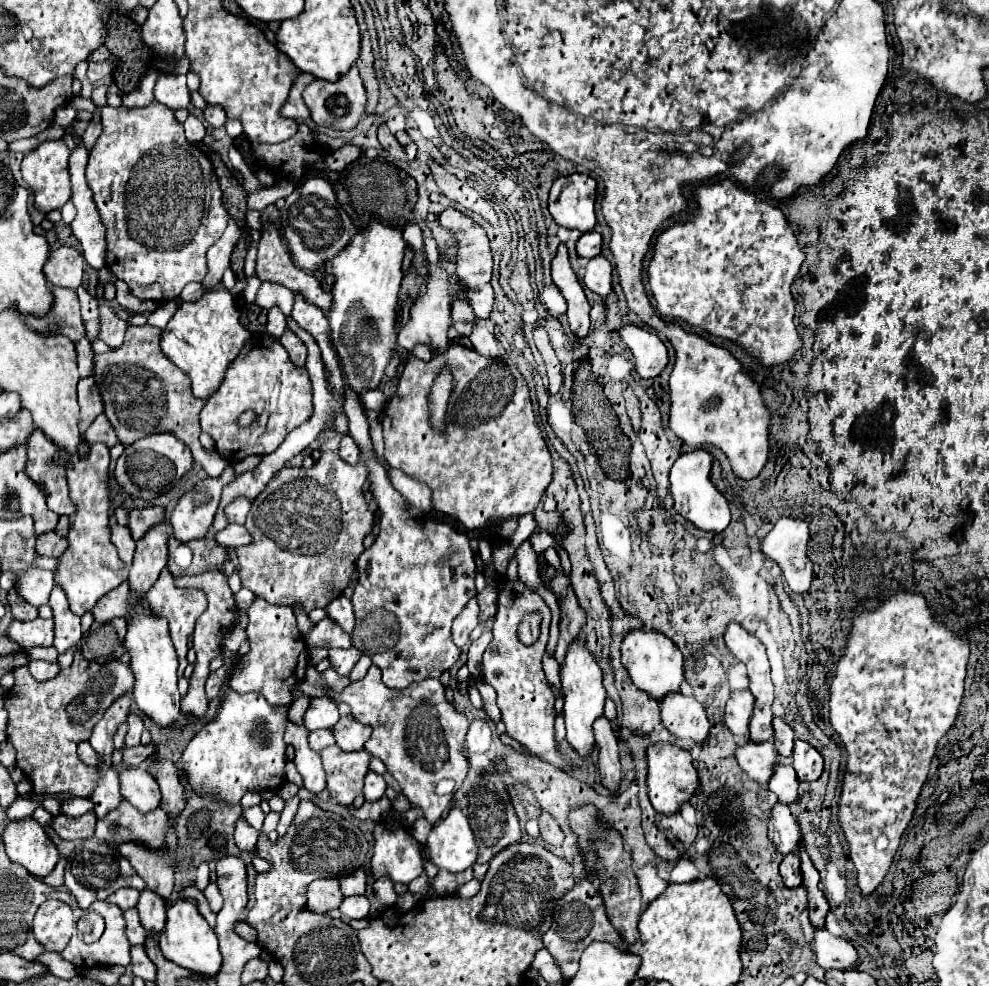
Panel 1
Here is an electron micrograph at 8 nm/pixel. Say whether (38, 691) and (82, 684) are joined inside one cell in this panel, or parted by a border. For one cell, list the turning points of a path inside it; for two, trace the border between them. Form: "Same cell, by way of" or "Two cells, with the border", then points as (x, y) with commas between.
Same cell, by way of (60, 684)

